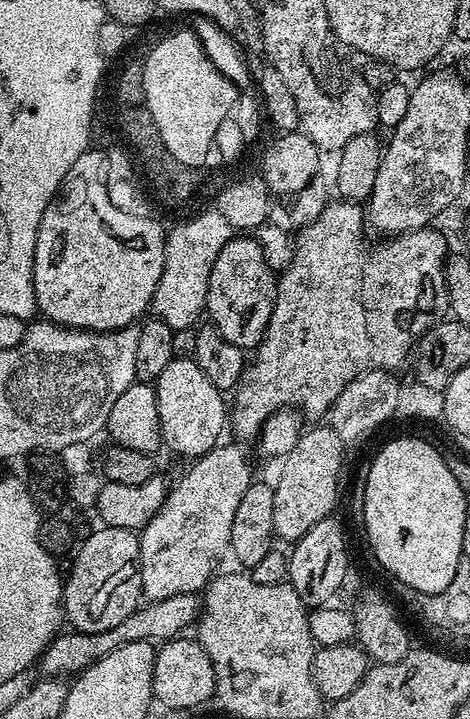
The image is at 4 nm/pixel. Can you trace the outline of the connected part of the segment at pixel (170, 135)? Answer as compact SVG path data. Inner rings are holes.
M176 32L165 40L160 40L145 55L144 93L146 106L154 118L154 126L158 126L158 134L162 134L162 142L166 142L166 150L178 158L187 168L199 169L199 164L208 160L208 151L212 152L216 143L216 135L225 121L233 115L237 107L238 91L230 79L224 80L216 76L212 64L208 64L209 49L200 45L200 40L192 32Z

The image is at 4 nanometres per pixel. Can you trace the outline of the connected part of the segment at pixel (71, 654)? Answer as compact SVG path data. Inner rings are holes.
M183 592L165 600L154 600L145 603L130 614L130 618L118 622L105 632L78 632L68 630L68 633L57 634L44 649L39 661L38 668L41 668L43 675L48 678L64 678L67 672L79 674L85 668L89 668L96 660L101 660L110 650L118 650L118 646L147 640L149 642L167 642L175 640L181 635L183 628L191 629L197 623L202 611L202 600L199 595Z

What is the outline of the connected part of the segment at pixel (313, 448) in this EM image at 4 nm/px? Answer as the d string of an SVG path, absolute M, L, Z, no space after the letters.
M329 426L301 431L296 445L283 457L280 477L274 480L274 530L279 539L287 542L300 540L310 526L337 511L344 451L346 445L342 438Z

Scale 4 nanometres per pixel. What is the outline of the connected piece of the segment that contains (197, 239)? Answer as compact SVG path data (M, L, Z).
M219 210L204 212L176 229L169 231L166 236L166 259L162 278L158 278L158 286L154 290L154 298L150 305L153 317L166 322L174 330L192 328L199 316L205 315L208 307L208 283L210 270L214 266L214 258L218 258L218 250L233 239L234 230L230 222Z

